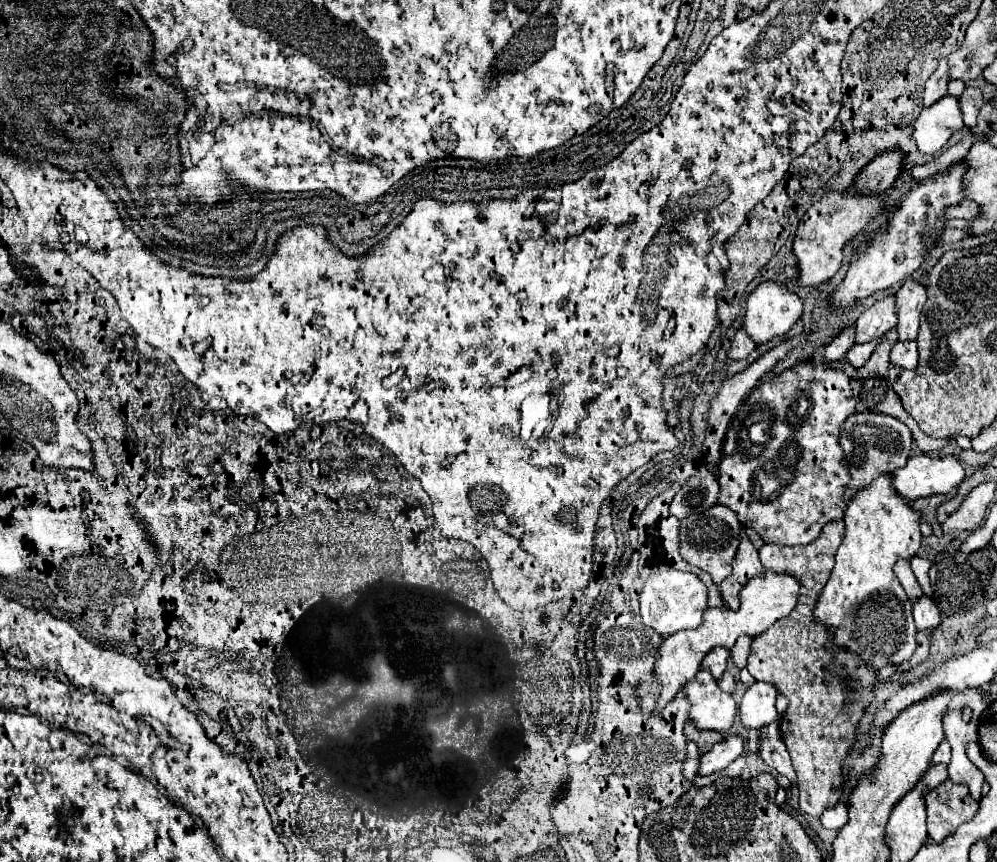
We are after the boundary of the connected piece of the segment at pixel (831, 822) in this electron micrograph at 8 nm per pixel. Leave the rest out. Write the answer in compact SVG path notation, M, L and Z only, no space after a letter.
M839 801L839 805L835 805L833 809L825 811L821 815L821 823L827 827L827 829L839 829L843 823L847 823L847 805L843 801Z

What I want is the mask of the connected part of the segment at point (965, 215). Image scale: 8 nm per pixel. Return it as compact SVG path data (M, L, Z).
M963 201L961 205L957 205L957 207L949 207L947 211L945 211L945 217L947 219L973 219L975 215L979 213L979 207L977 207L977 203L973 205L973 201Z

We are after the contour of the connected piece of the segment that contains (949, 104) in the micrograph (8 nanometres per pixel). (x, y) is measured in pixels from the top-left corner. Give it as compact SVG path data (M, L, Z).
M947 95L945 99L937 101L931 107L925 107L921 111L921 115L913 121L911 125L913 129L913 141L917 145L917 149L921 153L933 155L937 151L941 151L949 137L963 129L963 121L961 121L961 111L959 111L959 101L951 95Z

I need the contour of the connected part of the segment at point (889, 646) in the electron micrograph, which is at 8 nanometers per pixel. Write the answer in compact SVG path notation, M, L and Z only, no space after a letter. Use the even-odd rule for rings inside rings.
M887 473L877 477L877 481L873 481L867 489L861 489L861 493L857 493L857 497L849 501L843 521L845 521L845 537L835 555L835 567L831 571L831 577L815 603L813 617L815 621L819 621L819 625L829 627L833 649L845 649L853 655L859 655L873 669L881 669L889 663L899 665L915 653L917 629L911 615L913 605L907 599L905 591L901 589L901 583L893 573L893 565L899 559L911 559L921 547L919 515L909 507L909 501L903 501L895 493L895 487L891 485Z

